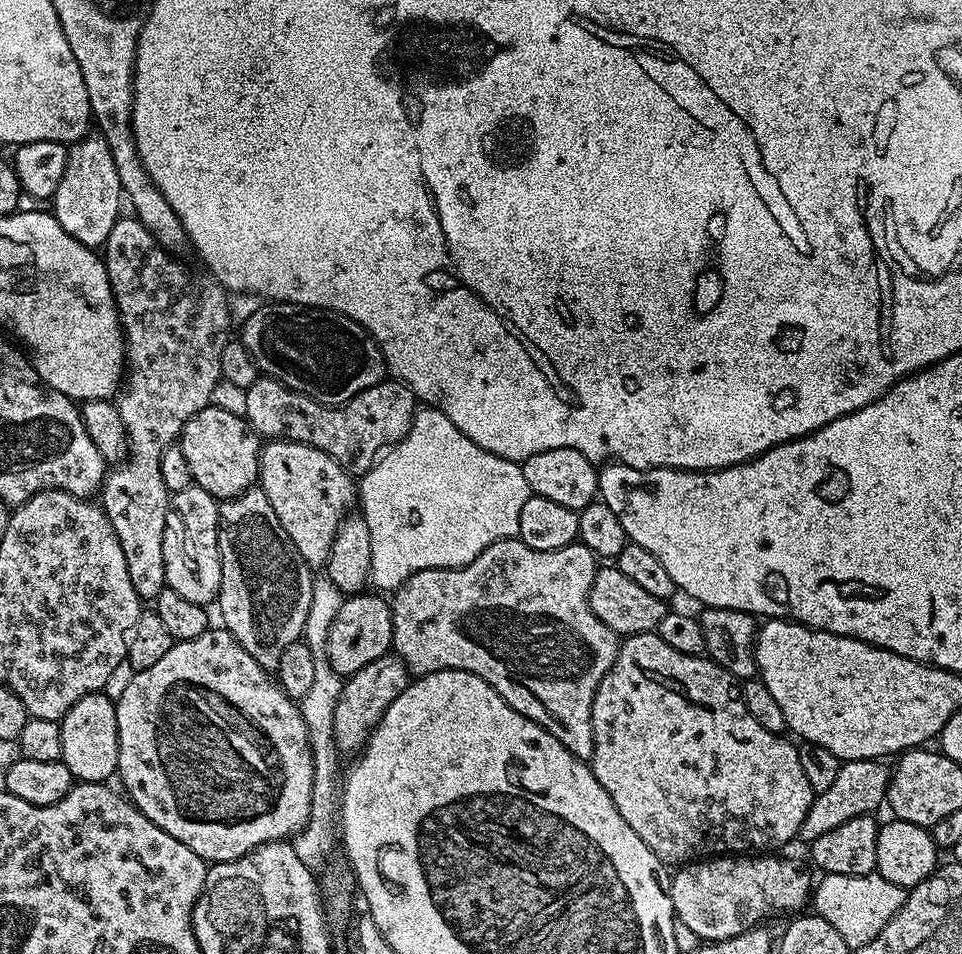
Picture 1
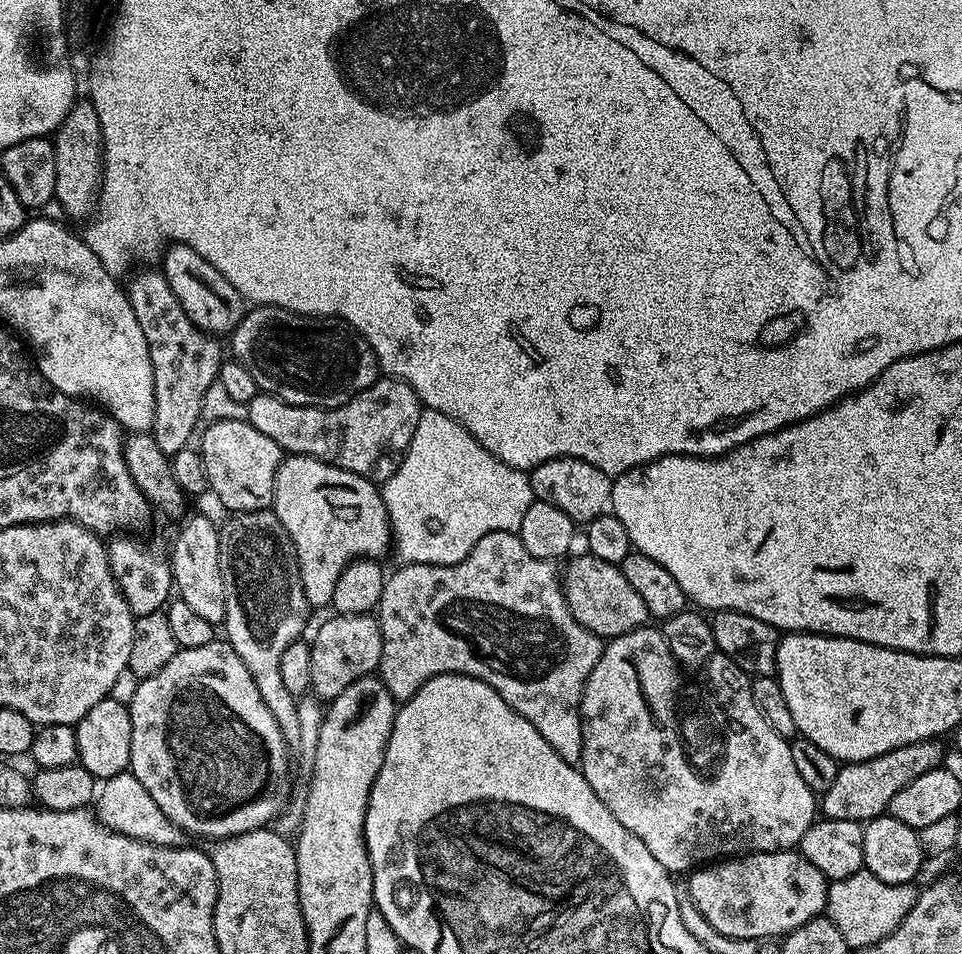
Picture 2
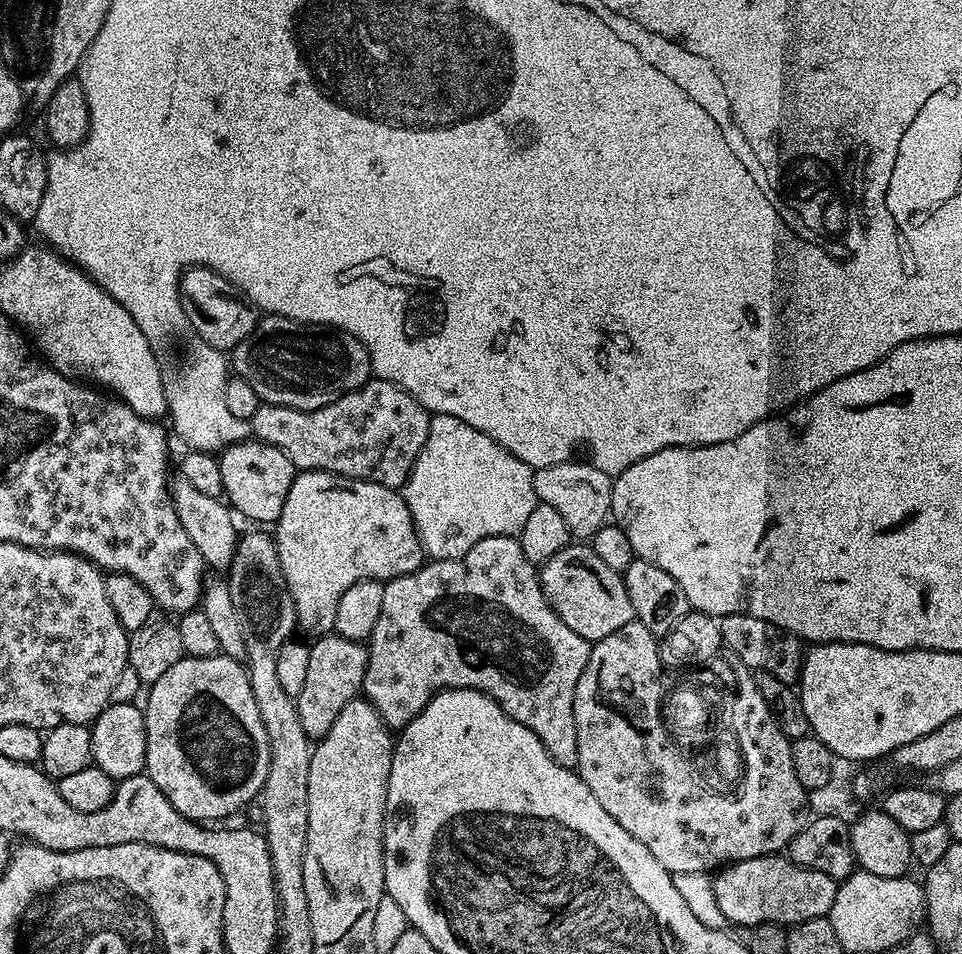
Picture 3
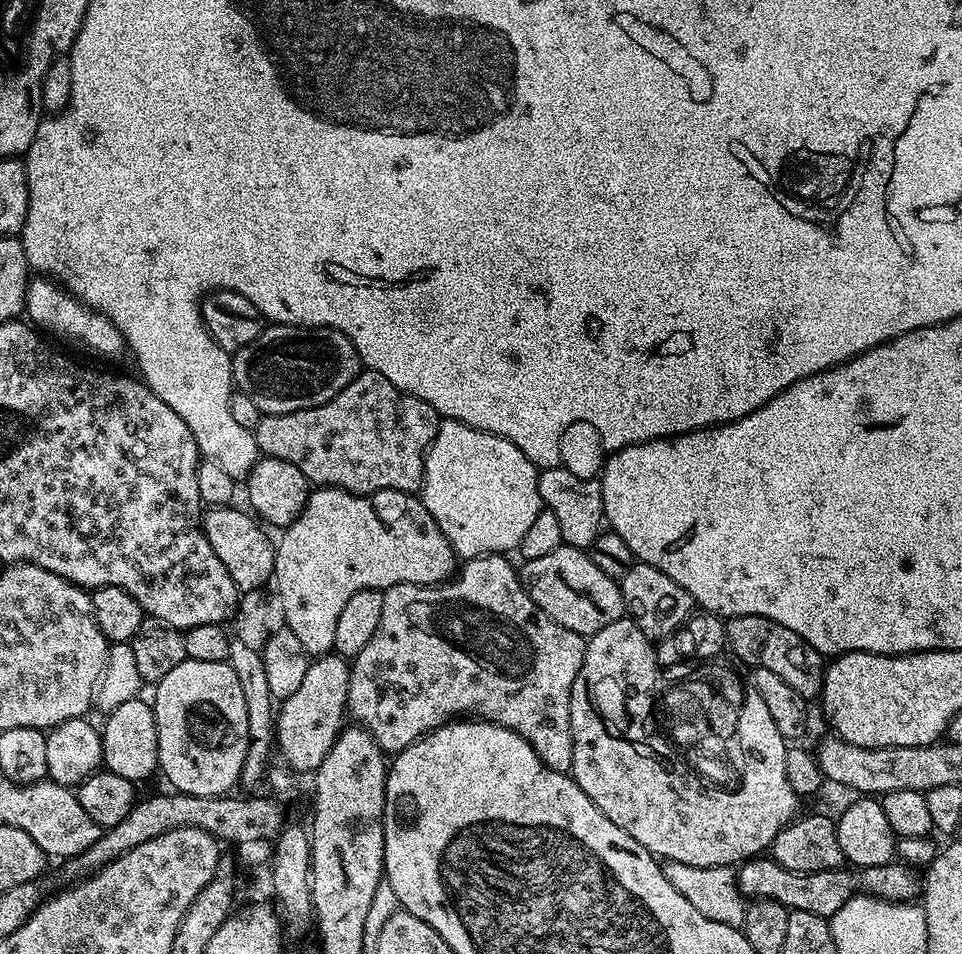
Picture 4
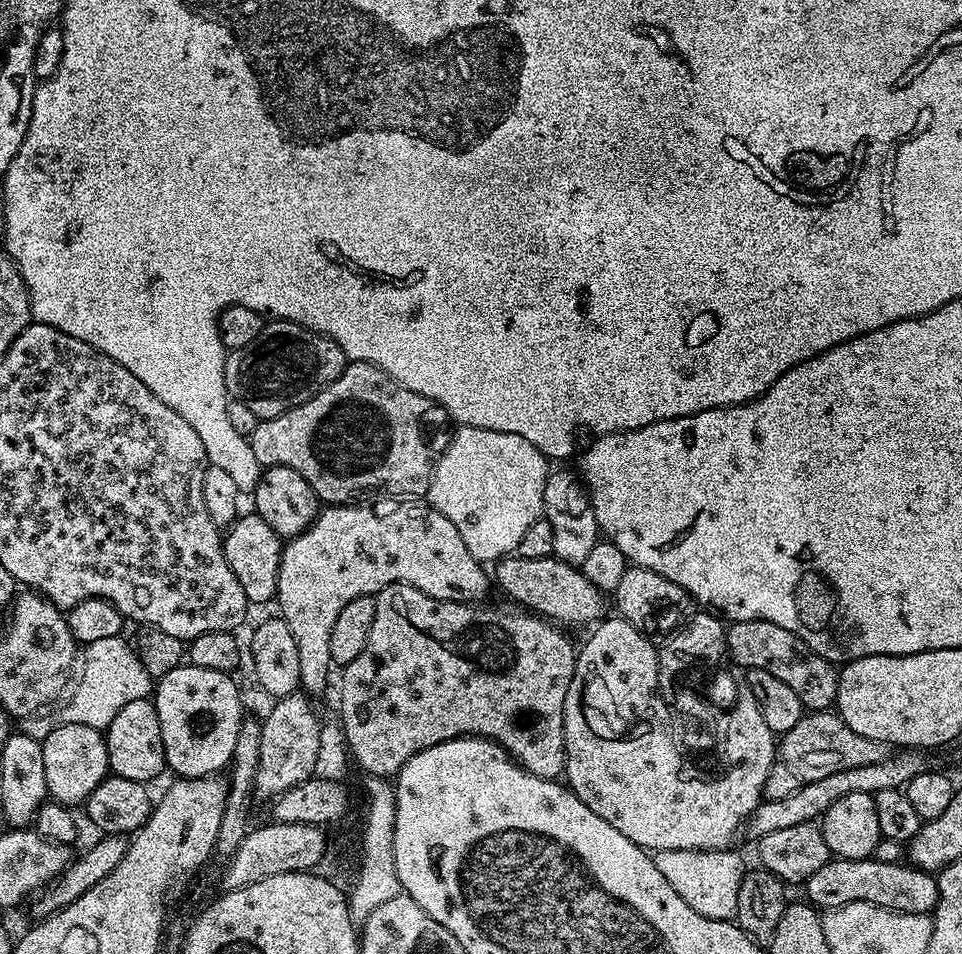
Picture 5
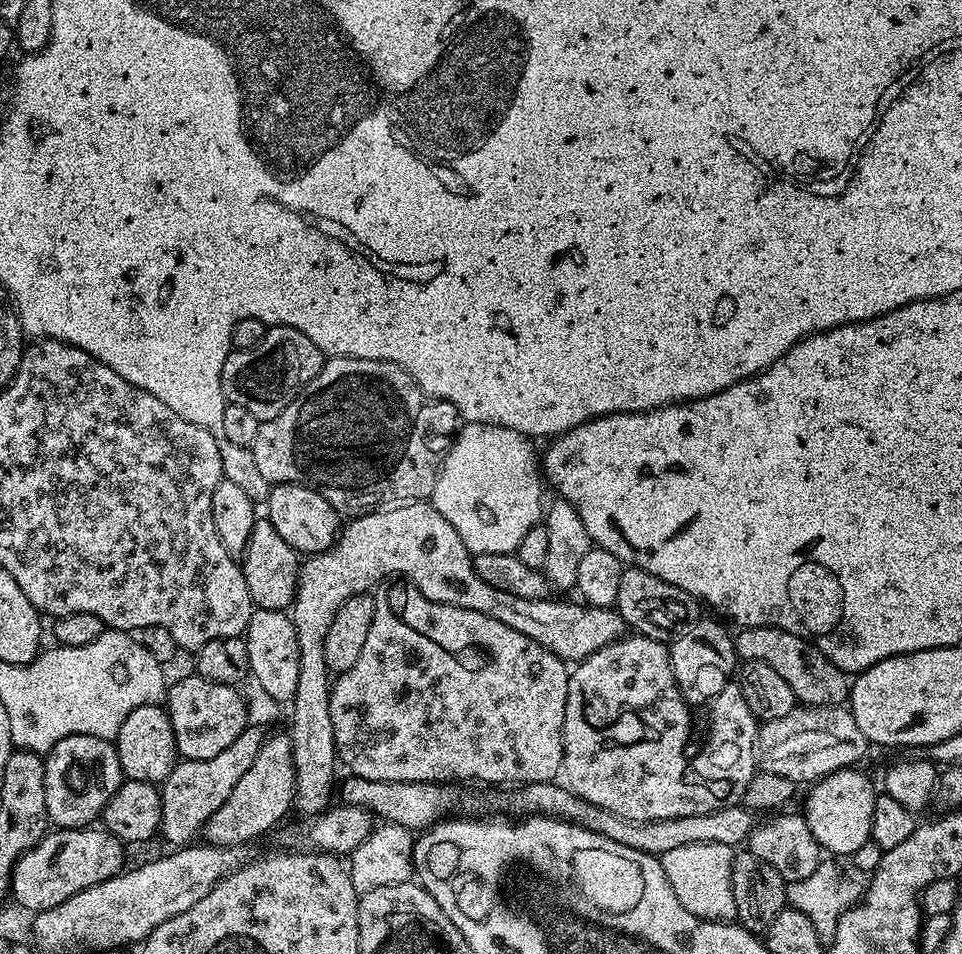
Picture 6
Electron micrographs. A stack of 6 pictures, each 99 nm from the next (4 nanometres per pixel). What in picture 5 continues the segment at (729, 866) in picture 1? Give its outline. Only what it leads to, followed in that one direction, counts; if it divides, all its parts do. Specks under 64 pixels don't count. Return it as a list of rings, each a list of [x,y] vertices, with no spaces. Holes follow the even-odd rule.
[[[829,858],[826,866],[818,870],[806,881],[807,899],[817,909],[841,908],[850,902],[870,902],[892,912],[905,912],[927,916],[935,913],[936,903],[940,901],[940,891],[936,885],[937,877],[923,868],[901,862],[878,862],[874,859],[841,860]]]

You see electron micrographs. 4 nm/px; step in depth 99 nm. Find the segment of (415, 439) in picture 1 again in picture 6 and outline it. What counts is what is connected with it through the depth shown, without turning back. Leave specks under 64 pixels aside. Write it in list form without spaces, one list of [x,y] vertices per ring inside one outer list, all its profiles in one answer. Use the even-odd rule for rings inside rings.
[[[465,423],[448,448],[430,503],[436,507],[438,514],[442,514],[442,518],[446,518],[446,522],[450,522],[450,526],[454,526],[454,530],[458,530],[458,538],[462,538],[466,550],[473,556],[515,553],[518,542],[522,542],[522,537],[526,535],[526,530],[541,523],[542,513],[546,508],[545,485],[542,483],[542,464],[538,459],[538,448],[536,452],[532,444],[535,443],[529,437],[501,424]]]

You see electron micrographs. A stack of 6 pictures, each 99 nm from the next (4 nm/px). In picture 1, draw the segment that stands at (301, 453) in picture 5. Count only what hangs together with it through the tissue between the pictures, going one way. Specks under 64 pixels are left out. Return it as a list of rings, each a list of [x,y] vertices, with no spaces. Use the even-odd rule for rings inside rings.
[[[263,374],[257,378],[254,386],[243,389],[243,391],[246,394],[244,419],[252,425],[257,436],[268,440],[289,440],[290,442],[302,442],[306,446],[314,446],[318,450],[330,454],[330,458],[334,458],[334,462],[338,462],[338,466],[342,466],[349,474],[363,474],[370,471],[381,453],[404,439],[405,434],[410,430],[412,419],[418,411],[416,395],[399,380],[391,378],[385,378],[380,383],[362,390],[354,398],[350,398],[345,404],[339,406],[318,402],[307,396],[305,392],[295,392],[282,382]]]

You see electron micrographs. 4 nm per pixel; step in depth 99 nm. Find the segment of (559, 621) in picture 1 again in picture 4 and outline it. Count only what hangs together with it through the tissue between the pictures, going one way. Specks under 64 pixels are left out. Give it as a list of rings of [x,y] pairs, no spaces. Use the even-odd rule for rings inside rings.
[[[489,554],[473,560],[463,561],[458,571],[443,584],[429,586],[426,584],[395,584],[393,588],[383,589],[382,618],[378,622],[378,630],[374,630],[374,638],[362,646],[362,650],[351,661],[350,690],[348,691],[348,707],[359,727],[364,728],[374,738],[374,742],[385,754],[398,754],[406,750],[415,740],[419,740],[427,732],[435,732],[443,724],[451,724],[457,718],[479,718],[481,721],[497,724],[507,731],[518,734],[525,740],[529,748],[534,750],[537,761],[550,772],[571,773],[574,762],[574,746],[572,745],[572,727],[570,726],[570,694],[574,686],[574,678],[578,678],[578,670],[582,670],[585,637],[574,630],[566,630],[566,626],[558,626],[541,610],[526,594],[520,581],[517,565],[508,561],[504,554]]]

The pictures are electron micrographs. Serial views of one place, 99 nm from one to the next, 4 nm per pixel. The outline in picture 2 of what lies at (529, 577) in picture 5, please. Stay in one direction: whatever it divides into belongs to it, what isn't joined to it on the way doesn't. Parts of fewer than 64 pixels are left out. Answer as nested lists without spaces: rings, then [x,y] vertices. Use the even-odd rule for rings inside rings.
[[[591,554],[583,555],[573,555],[567,561],[568,569],[563,569],[562,572],[564,597],[570,606],[570,614],[574,614],[574,618],[579,624],[586,626],[586,630],[601,638],[621,636],[636,628],[645,627],[650,620],[646,602],[642,602],[634,586],[626,582],[619,567],[610,562],[602,562],[602,558]]]

